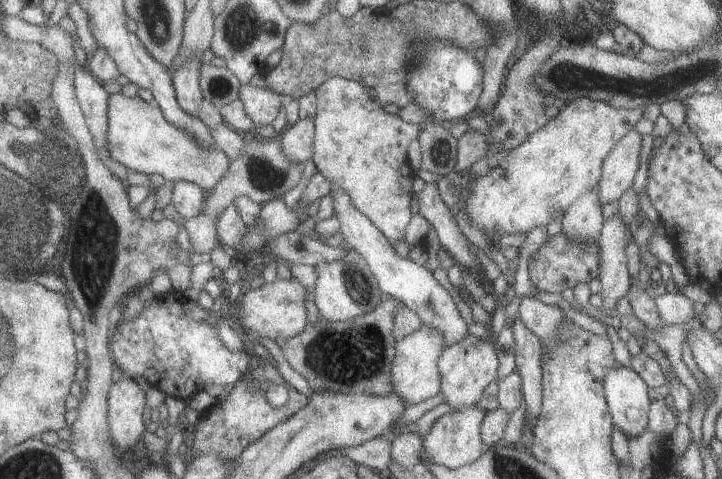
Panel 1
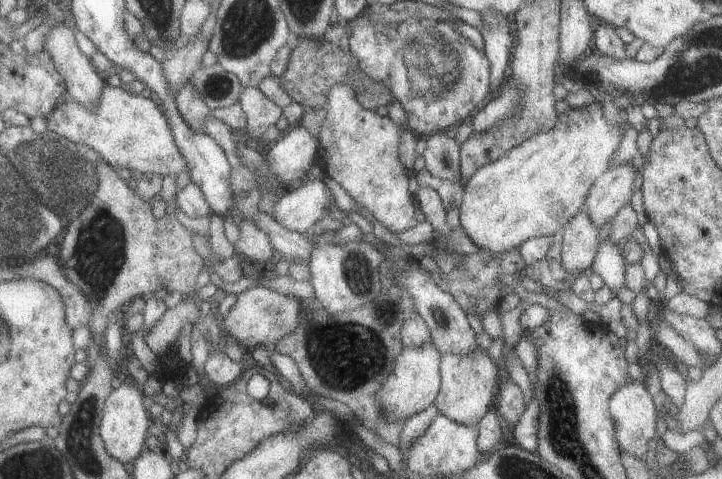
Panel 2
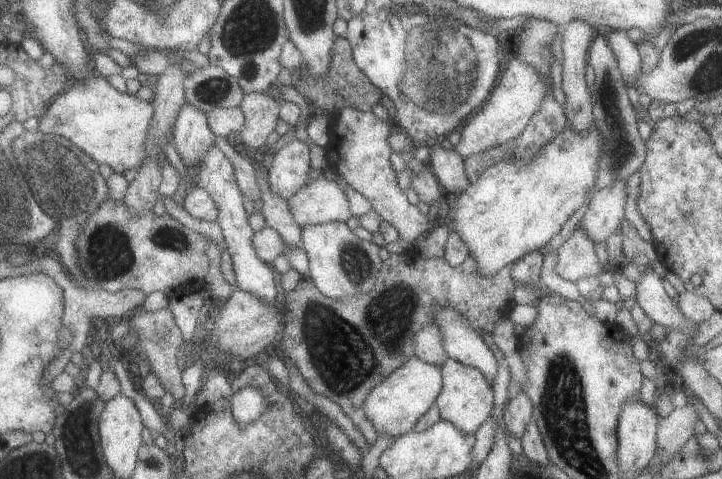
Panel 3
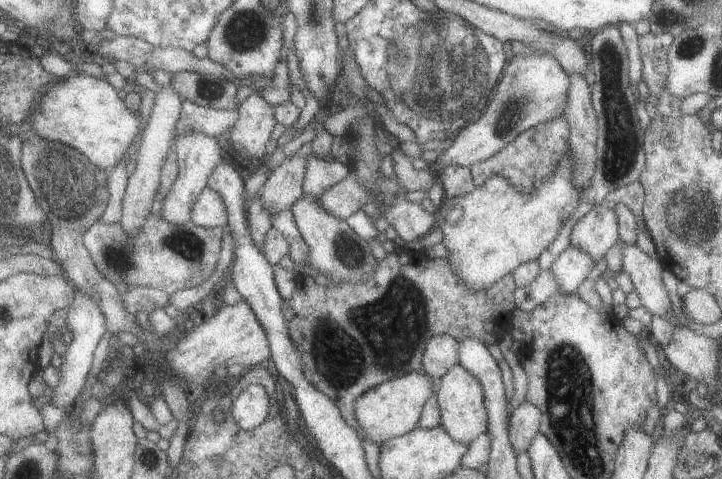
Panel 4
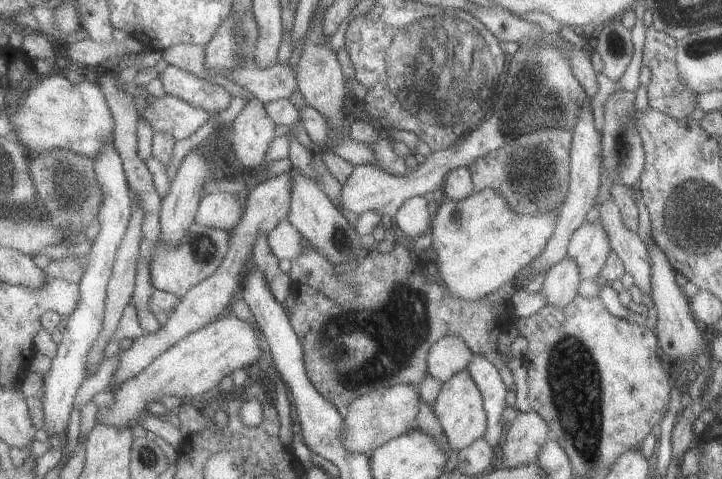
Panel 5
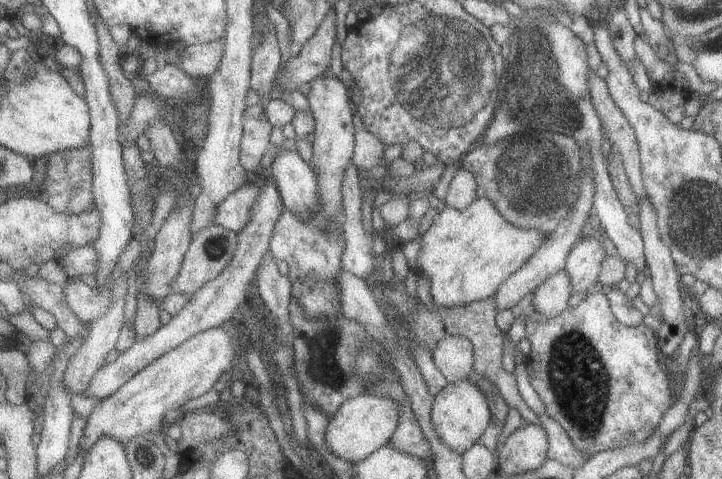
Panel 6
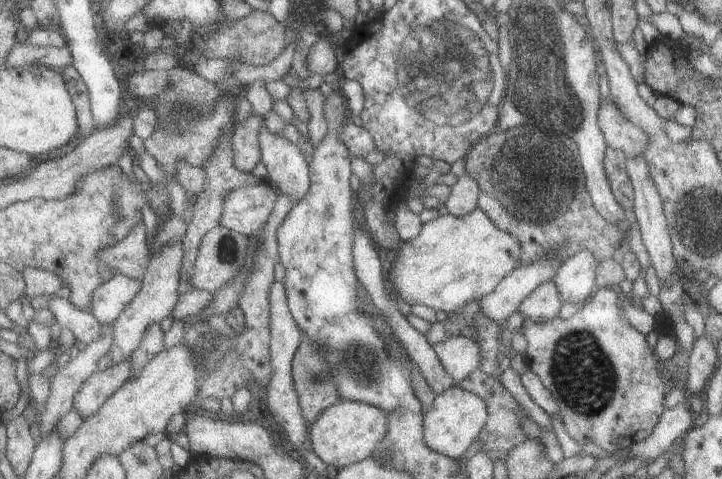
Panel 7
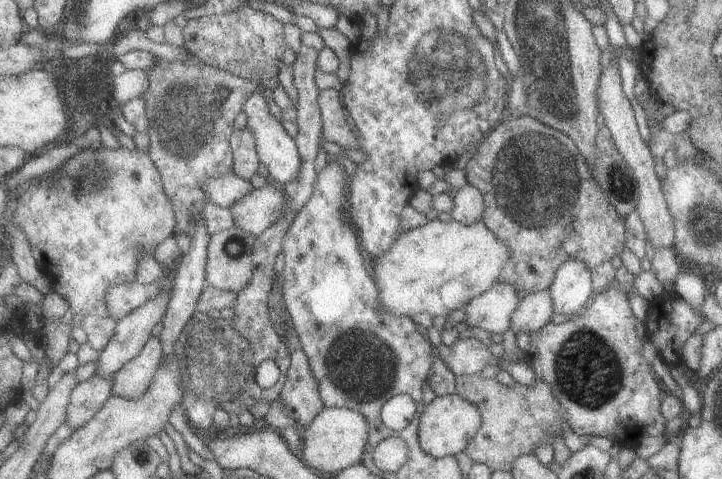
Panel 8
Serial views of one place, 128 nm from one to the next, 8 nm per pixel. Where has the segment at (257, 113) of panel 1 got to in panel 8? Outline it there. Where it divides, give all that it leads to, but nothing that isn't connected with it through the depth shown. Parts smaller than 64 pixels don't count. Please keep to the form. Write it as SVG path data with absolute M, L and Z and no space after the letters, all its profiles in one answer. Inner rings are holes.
M246 127L244 130L238 130L233 133L232 144L235 174L239 178L250 181L250 178L258 170L256 138Z

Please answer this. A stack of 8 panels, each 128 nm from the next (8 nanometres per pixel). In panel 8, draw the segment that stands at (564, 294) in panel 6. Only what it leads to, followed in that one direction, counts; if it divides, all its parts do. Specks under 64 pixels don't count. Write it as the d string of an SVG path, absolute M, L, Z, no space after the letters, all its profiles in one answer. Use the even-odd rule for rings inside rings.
M549 290L537 291L521 300L512 314L509 328L516 334L523 332L529 335L549 324L554 314Z

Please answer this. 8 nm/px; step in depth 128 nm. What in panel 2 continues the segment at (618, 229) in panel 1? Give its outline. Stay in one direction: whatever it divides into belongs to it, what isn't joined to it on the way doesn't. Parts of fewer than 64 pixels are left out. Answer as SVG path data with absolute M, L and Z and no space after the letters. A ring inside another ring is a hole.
M606 239L597 248L591 269L602 278L604 284L616 295L625 286L626 261L621 253L621 245Z

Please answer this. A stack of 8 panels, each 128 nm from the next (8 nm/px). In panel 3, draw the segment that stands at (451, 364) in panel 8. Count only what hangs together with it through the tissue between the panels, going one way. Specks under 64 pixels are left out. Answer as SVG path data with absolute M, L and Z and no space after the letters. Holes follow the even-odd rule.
M432 321L423 325L413 337L415 356L432 365L442 365L448 358L441 346L441 335Z

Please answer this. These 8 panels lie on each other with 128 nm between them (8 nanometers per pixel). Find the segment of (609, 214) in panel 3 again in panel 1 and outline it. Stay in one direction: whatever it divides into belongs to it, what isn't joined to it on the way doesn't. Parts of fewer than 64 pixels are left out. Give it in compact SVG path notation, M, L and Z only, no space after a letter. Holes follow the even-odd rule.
M632 129L610 150L603 162L602 174L597 184L601 205L618 202L622 194L633 186L640 164L642 140L644 136Z

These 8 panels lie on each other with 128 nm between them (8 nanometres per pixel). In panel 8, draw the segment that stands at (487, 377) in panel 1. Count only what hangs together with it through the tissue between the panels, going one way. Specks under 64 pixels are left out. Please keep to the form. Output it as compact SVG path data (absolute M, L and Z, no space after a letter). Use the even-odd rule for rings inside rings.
M457 393L436 397L419 414L418 439L423 452L432 457L456 456L464 451L481 426L478 408Z

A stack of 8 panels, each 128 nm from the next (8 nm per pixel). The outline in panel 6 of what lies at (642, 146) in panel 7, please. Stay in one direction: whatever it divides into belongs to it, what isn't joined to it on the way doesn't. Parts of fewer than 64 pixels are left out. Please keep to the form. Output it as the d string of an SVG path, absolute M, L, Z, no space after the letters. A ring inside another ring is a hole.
M591 70L588 80L592 105L612 144L611 152L617 153L622 158L630 187L639 201L642 201L646 197L646 192L639 168L637 141L633 129L612 101L605 80L595 73Z

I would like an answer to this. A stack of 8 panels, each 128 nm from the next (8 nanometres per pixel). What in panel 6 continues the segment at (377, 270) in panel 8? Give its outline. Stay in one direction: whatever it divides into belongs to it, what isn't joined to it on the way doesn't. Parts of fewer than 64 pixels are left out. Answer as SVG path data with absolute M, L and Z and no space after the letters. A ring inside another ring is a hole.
M477 197L470 205L467 206L467 208L454 209L453 207L446 205L437 213L438 214L435 216L434 222L432 222L432 226L428 228L428 231L422 237L418 238L422 247L421 252L419 252L418 255L418 265L415 270L421 268L423 272L422 275L430 279L430 294L434 299L434 303L442 307L458 307L492 297L498 291L502 282L504 282L504 280L506 280L507 277L510 277L514 272L517 272L538 251L538 248L542 246L546 238L546 236L536 228L526 229L509 224L506 220L503 220L502 214L496 210L492 205L492 202L483 197Z

